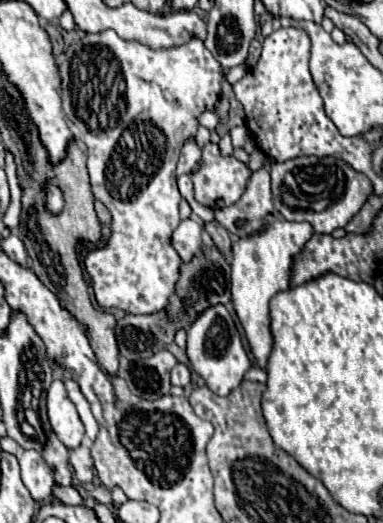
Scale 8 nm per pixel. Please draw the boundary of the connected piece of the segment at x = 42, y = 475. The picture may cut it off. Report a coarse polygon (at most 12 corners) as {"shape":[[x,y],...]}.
{"shape":[[34,450],[20,456],[22,480],[34,500],[52,496],[54,468]]}

